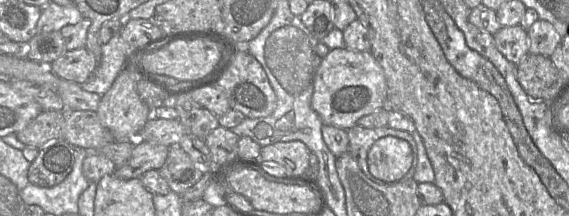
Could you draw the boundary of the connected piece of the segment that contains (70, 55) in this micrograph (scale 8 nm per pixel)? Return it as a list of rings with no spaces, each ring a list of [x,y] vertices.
[[[86,48],[66,50],[50,63],[51,71],[56,76],[82,84],[92,76],[97,68],[97,60]]]

